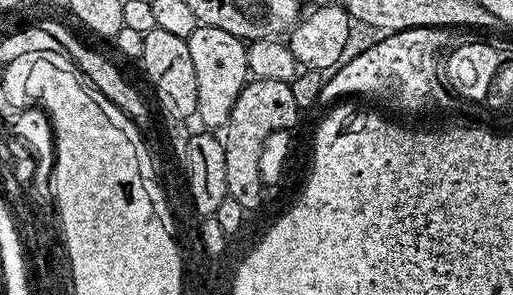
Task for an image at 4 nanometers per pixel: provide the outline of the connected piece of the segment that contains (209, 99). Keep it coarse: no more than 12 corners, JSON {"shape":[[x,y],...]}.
{"shape":[[198,25],[196,118],[224,128],[250,78],[246,44]]}

